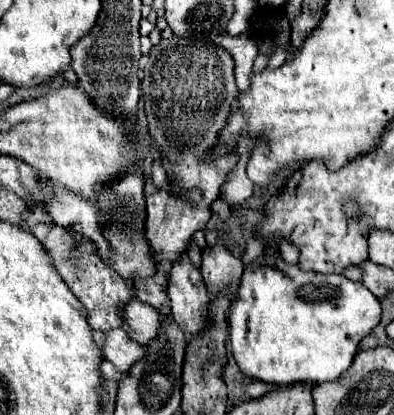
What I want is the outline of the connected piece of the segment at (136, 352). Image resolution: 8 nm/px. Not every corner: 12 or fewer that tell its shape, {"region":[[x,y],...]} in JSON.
{"region":[[124,328],[108,330],[102,356],[124,374],[146,354]]}

